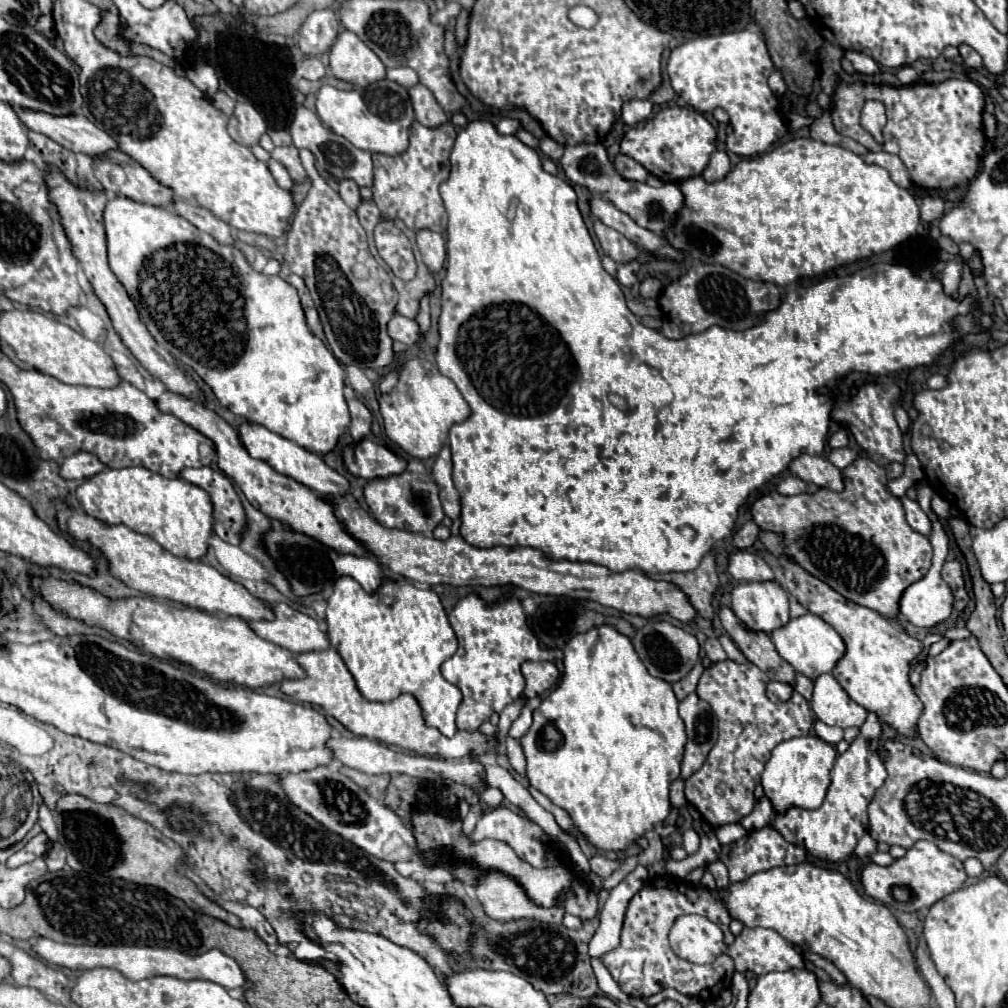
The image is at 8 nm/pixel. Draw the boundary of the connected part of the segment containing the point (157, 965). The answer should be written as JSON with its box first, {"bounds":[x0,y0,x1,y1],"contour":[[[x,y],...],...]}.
{"bounds":[31,937,247,987],"contour":[[[39,937],[31,945],[31,949],[47,963],[67,967],[67,969],[95,969],[95,967],[111,967],[121,971],[131,981],[149,979],[155,975],[171,975],[177,979],[207,979],[213,983],[219,983],[223,987],[245,987],[247,979],[239,965],[221,953],[219,949],[211,949],[203,955],[191,957],[177,949],[165,949],[165,947],[137,947],[137,945],[75,945],[75,943],[57,943],[53,939]]]}

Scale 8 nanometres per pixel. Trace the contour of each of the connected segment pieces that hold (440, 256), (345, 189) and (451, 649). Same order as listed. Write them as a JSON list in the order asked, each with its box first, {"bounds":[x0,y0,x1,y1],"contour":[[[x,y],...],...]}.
[{"bounds":[417,229,445,273],"contour":[[[423,229],[417,233],[417,247],[421,251],[423,263],[429,267],[431,273],[439,273],[445,265],[445,237]]]},{"bounds":[339,181,361,211],"contour":[[[341,181],[339,183],[339,195],[341,199],[355,211],[361,203],[361,195],[359,195],[359,187],[353,181]]]},{"bounds":[327,577,461,737],"contour":[[[339,577],[333,587],[333,595],[327,601],[327,635],[331,645],[337,649],[345,661],[349,673],[355,679],[359,693],[367,701],[389,703],[403,693],[409,693],[417,699],[421,715],[427,727],[435,727],[441,735],[453,737],[457,733],[455,713],[461,703],[461,693],[455,685],[443,679],[441,663],[457,651],[457,637],[449,625],[449,619],[443,611],[439,597],[431,589],[419,589],[409,581],[387,579],[377,593],[369,595],[353,577]]]}]

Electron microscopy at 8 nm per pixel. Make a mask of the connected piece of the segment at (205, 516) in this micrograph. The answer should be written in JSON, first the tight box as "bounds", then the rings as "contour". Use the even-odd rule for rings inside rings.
{"bounds":[77,467,213,559],"contour":[[[143,467],[103,469],[77,487],[77,501],[91,517],[107,525],[125,523],[129,529],[153,537],[175,557],[201,559],[207,553],[207,539],[213,531],[211,497],[183,479],[167,479]]]}

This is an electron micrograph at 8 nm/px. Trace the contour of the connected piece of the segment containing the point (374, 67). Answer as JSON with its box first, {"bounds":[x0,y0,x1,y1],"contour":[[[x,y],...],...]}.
{"bounds":[329,29,385,87],"contour":[[[345,29],[335,43],[329,51],[329,69],[335,79],[353,83],[355,87],[367,87],[385,79],[385,65],[359,37],[355,37],[355,33]]]}

